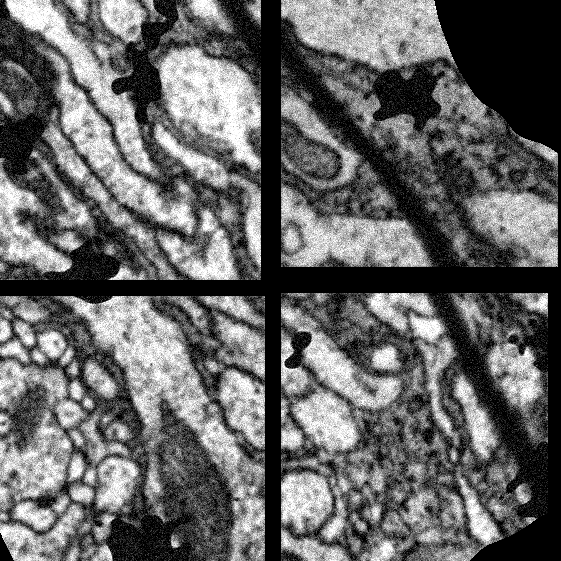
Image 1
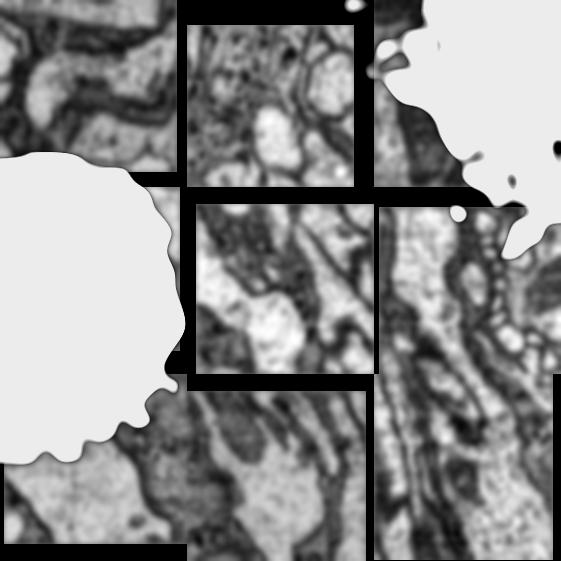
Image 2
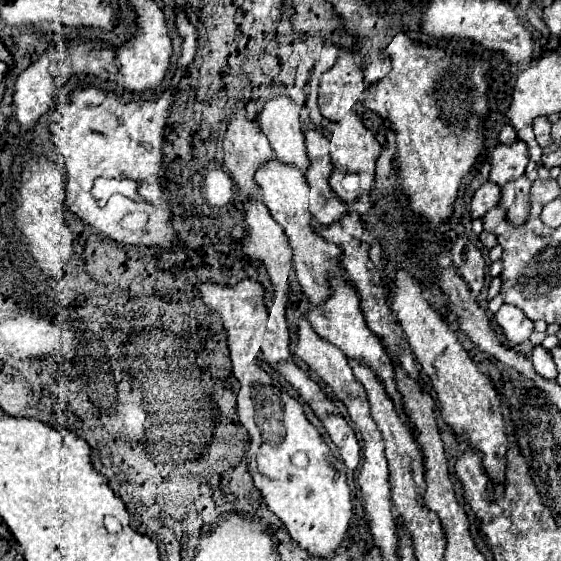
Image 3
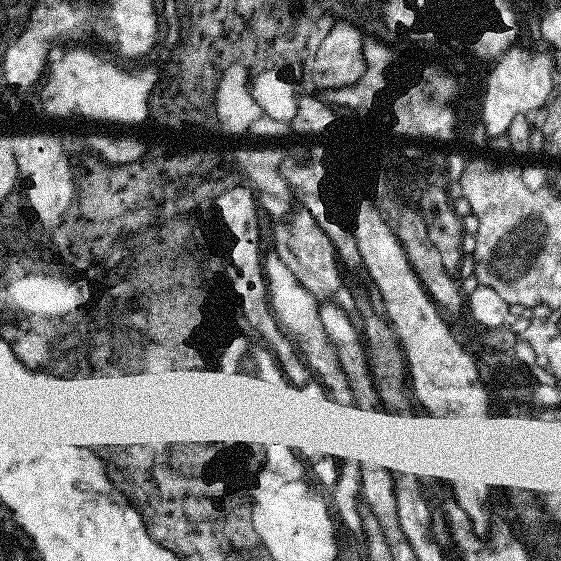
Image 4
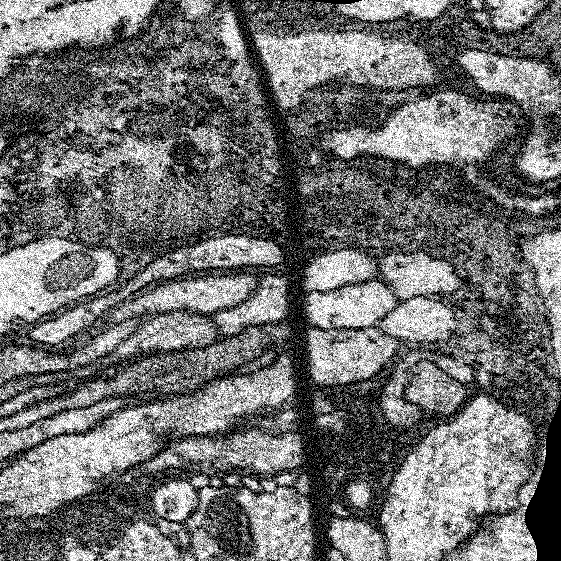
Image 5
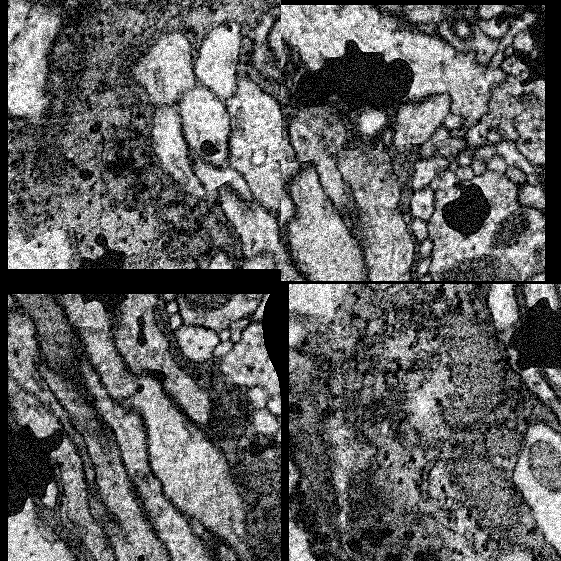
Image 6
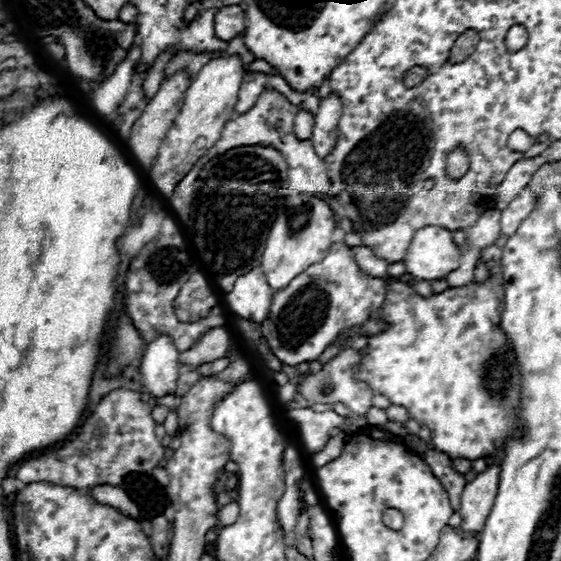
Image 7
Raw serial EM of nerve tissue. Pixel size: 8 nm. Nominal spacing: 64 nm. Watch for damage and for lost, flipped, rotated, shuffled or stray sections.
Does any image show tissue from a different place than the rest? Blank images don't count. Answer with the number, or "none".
7

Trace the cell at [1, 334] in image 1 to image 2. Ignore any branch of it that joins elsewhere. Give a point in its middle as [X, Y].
[551, 362]

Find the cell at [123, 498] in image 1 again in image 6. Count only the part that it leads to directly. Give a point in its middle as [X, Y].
[425, 170]

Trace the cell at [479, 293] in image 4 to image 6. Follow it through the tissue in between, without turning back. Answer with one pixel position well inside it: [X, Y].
[197, 343]

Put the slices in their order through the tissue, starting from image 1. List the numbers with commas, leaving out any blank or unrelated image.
1, 2, 3, 4, 5, 6

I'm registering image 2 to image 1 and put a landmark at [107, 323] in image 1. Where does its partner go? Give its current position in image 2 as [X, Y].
[454, 327]

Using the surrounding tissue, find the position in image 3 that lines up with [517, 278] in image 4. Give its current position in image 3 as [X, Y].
[539, 298]

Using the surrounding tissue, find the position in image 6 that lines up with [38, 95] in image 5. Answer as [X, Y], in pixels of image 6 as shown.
[376, 513]

